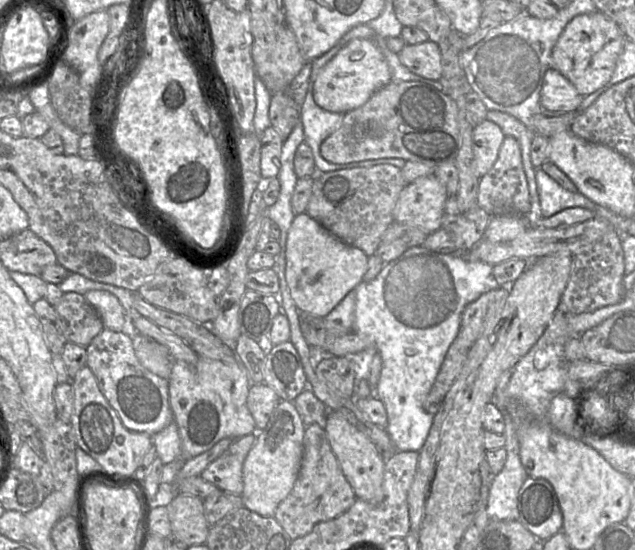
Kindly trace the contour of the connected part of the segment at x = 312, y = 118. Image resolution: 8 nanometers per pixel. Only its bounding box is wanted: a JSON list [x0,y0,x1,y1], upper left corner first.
[300,82,406,172]

